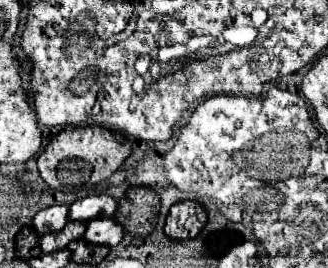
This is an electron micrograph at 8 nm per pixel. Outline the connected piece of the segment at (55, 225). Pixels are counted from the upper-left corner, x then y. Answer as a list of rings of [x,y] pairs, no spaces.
[[[55,205],[55,207],[47,207],[47,209],[41,209],[35,217],[33,217],[33,227],[39,235],[45,235],[45,233],[51,233],[51,231],[61,231],[65,227],[65,223],[69,221],[67,219],[67,211],[69,207],[67,205]]]

